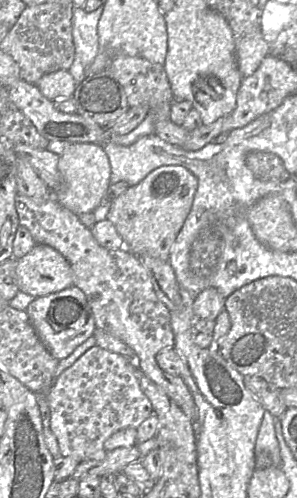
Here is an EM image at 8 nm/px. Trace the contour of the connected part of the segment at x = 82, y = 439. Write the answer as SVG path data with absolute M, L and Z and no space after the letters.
M94 346L66 369L47 393L51 412L50 429L55 435L61 457L71 457L82 462L105 451L105 441L114 433L126 428L136 429L153 414L148 397L142 392L138 378L137 363L124 356Z

